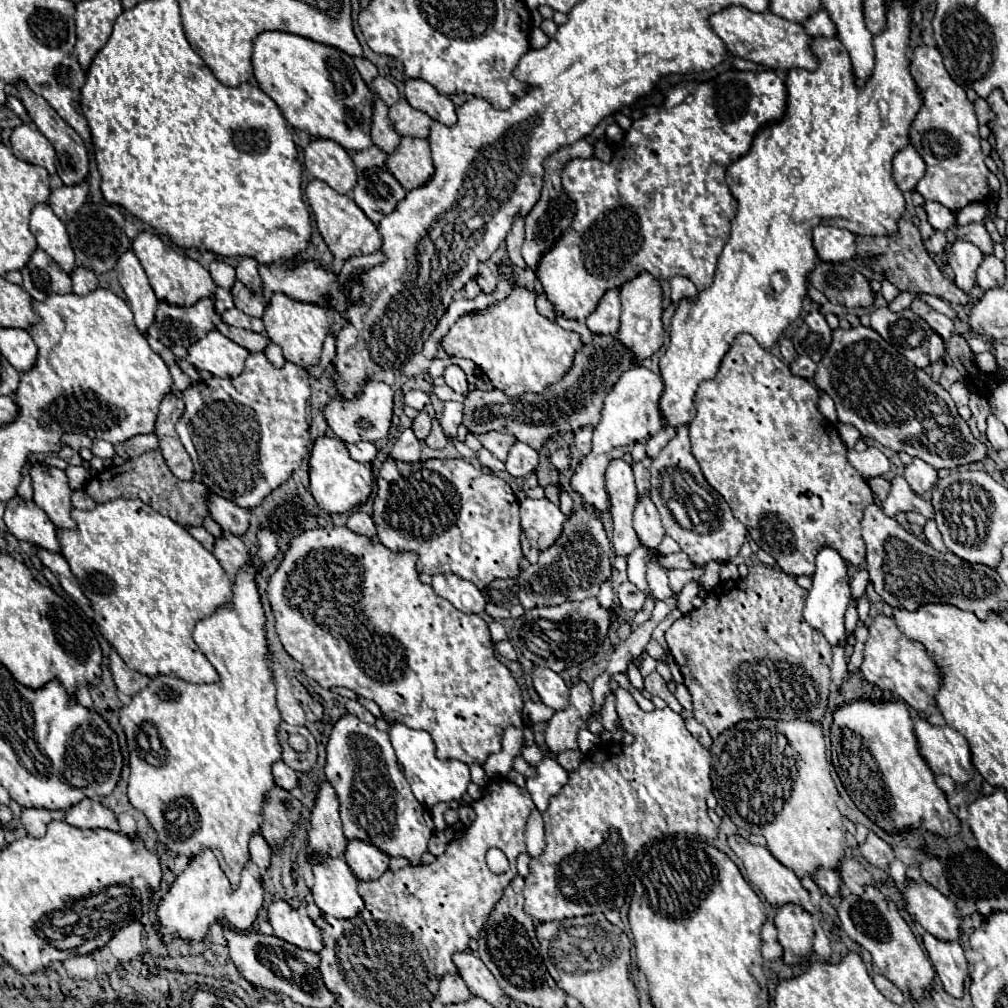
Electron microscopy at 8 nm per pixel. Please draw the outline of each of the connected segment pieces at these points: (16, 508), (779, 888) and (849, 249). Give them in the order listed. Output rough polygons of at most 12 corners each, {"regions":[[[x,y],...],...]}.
{"regions":[[[13,497],[3,521],[19,541],[61,553],[55,525],[33,501]],[[733,835],[727,839],[747,869],[747,879],[781,907],[795,903],[811,915],[801,879],[765,847]],[[835,225],[813,229],[821,261],[855,255],[855,233]]]}

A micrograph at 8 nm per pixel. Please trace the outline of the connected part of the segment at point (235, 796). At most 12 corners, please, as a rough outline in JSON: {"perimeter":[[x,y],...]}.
{"perimeter":[[255,563],[193,633],[219,683],[119,711],[159,851],[233,889],[281,715]]}

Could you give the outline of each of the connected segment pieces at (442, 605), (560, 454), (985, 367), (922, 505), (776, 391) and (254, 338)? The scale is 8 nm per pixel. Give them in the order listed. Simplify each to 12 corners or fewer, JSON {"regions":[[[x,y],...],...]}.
{"regions":[[[303,531],[267,583],[321,687],[483,765],[523,725],[417,553]],[[557,449],[551,463],[563,471],[569,469],[569,449]],[[989,351],[976,355],[975,363],[985,373],[998,366]],[[893,477],[881,501],[885,515],[919,511],[933,519],[933,505],[917,497],[903,477]],[[747,333],[693,455],[789,575],[865,561],[873,491],[819,391]],[[217,323],[215,329],[249,353],[265,351],[267,337],[261,333]]]}

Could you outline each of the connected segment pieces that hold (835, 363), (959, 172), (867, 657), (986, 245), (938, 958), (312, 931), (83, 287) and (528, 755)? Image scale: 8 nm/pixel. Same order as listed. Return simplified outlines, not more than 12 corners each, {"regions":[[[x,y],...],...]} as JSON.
{"regions":[[[871,327],[813,381],[839,423],[935,469],[987,455],[949,393]],[[935,47],[909,65],[921,93],[917,191],[953,213],[987,203],[973,103]],[[889,615],[869,625],[861,675],[919,713],[941,677]],[[983,223],[957,227],[955,239],[993,255],[993,241]],[[923,935],[935,973],[961,999],[967,959],[957,941]],[[269,905],[275,937],[313,953],[323,937],[309,915]],[[77,267],[73,275],[73,291],[87,295],[97,289],[93,271]],[[533,743],[523,747],[523,757],[531,767],[543,761],[543,749]]]}

